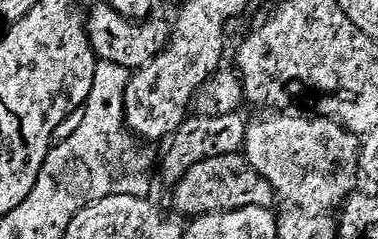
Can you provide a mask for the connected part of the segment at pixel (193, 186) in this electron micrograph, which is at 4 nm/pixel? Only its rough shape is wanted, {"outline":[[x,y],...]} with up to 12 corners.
{"outline":[[238,152],[192,164],[173,183],[188,218],[270,208],[269,182]]}

